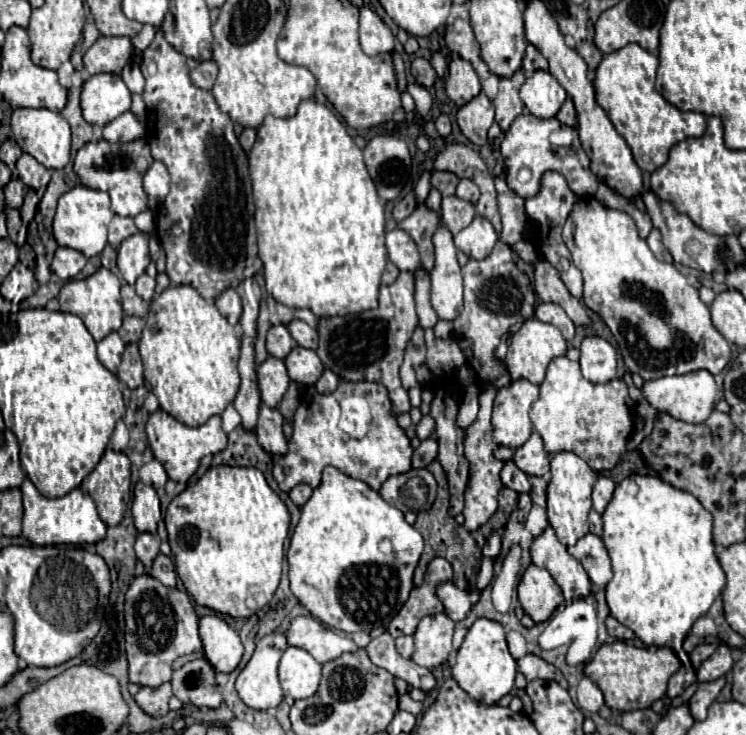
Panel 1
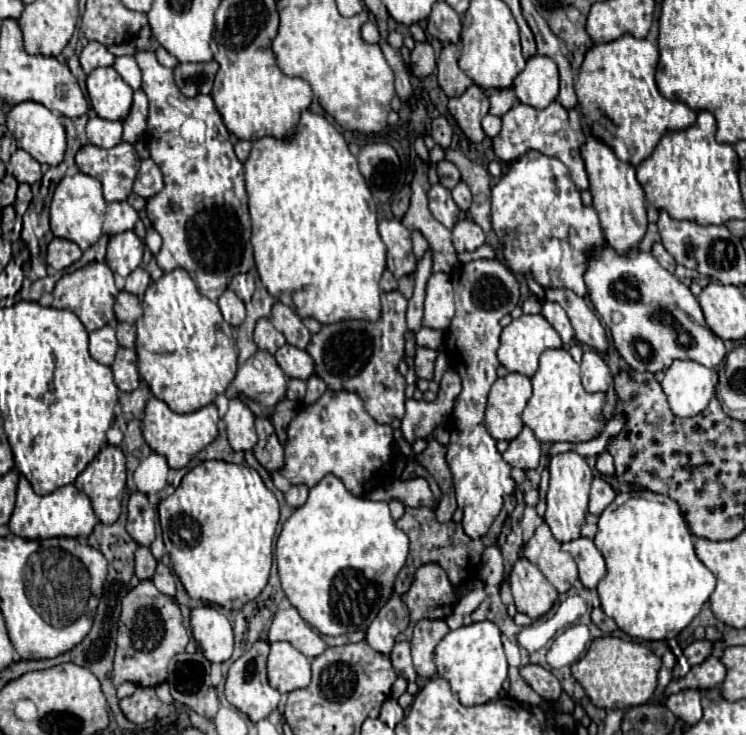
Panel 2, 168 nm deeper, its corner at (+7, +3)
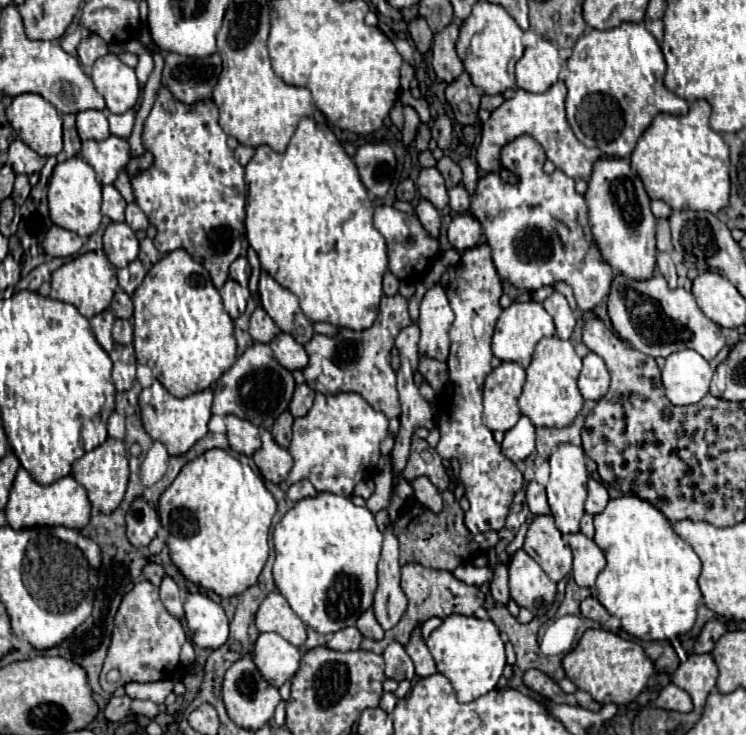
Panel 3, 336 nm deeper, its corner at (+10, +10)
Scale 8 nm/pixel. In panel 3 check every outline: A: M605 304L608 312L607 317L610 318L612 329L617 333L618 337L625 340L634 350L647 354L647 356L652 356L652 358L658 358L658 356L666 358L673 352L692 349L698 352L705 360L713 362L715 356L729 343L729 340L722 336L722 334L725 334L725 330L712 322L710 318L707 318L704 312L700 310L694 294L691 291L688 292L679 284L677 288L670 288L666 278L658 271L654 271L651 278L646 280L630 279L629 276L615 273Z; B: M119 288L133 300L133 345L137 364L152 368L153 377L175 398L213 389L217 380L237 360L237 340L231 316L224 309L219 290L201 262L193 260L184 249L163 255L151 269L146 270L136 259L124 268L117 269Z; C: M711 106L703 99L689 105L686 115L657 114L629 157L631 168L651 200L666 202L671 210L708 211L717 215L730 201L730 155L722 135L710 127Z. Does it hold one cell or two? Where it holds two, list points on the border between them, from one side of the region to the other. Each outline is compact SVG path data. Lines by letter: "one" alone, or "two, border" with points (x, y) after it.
A: one
B: two, border (147, 270), (140, 283), (131, 296)
C: one

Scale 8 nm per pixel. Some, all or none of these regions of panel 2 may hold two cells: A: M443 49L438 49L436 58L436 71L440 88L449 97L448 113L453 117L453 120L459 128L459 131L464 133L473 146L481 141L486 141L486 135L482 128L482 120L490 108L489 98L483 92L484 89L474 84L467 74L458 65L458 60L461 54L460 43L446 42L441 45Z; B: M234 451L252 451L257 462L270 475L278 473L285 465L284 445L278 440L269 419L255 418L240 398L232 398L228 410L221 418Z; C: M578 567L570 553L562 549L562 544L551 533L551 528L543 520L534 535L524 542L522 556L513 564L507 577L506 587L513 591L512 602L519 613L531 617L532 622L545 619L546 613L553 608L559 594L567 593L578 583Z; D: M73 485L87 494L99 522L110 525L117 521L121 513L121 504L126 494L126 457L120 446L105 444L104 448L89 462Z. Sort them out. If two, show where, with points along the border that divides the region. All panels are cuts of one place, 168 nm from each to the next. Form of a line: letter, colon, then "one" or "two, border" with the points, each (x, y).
A: two, border (473, 84), (458, 96), (449, 98)
B: two, border (255, 418), (254, 427), (257, 439), (252, 450)
C: two, border (522, 556), (532, 562), (559, 593)
D: one

